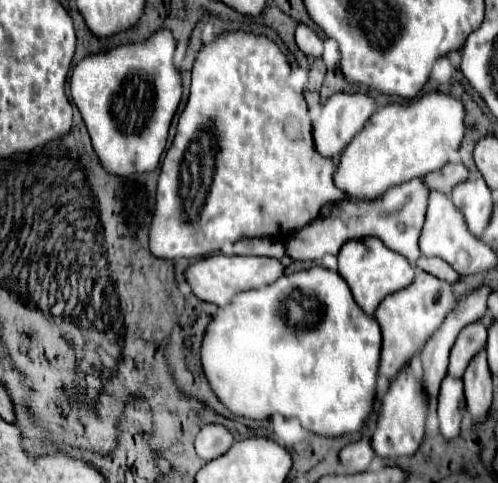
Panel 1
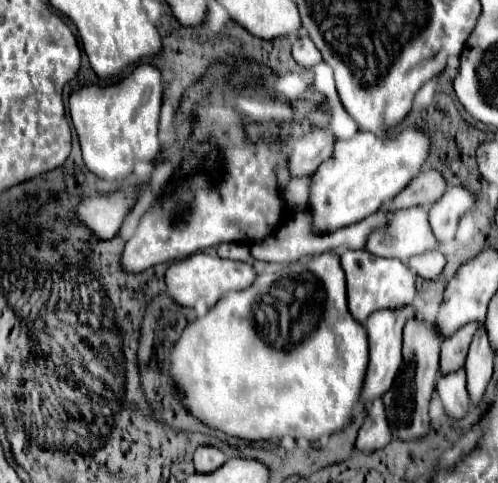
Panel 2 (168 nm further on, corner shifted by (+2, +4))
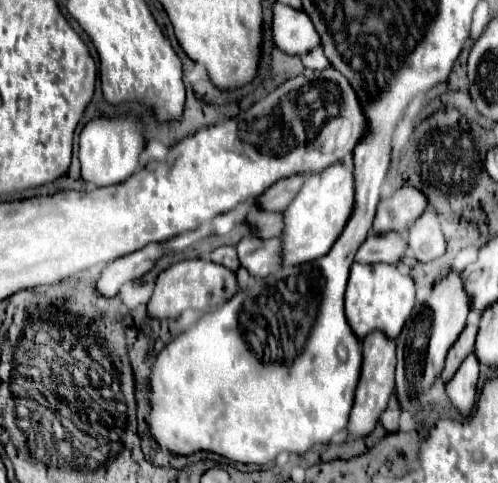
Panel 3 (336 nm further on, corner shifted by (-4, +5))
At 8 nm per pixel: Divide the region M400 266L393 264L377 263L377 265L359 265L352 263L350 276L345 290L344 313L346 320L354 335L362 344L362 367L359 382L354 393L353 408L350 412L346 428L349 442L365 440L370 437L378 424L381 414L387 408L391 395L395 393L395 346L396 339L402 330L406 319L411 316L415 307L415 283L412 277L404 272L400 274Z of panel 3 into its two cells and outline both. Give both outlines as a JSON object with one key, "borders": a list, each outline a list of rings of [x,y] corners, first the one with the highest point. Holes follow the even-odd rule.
{"borders":[[[[352,263],[345,290],[344,313],[350,329],[358,339],[364,340],[365,336],[375,331],[380,331],[381,334],[385,334],[386,338],[392,340],[396,340],[399,336],[406,319],[411,316],[412,309],[415,307],[415,283],[406,272],[400,274],[398,272],[400,269],[400,266],[393,264],[359,265]]],[[[380,331],[371,332],[361,340],[362,367],[359,382],[354,393],[353,408],[346,428],[349,442],[370,437],[381,414],[387,408],[391,395],[395,393],[395,346],[397,341],[386,338]]]]}

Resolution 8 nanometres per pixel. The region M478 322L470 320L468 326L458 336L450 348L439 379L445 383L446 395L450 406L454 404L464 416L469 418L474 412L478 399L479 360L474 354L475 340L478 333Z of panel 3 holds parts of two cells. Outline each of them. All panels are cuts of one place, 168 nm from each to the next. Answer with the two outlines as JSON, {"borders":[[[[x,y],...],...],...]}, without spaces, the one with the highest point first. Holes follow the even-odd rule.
{"borders":[[[[470,320],[468,326],[464,327],[464,331],[458,336],[457,341],[450,348],[448,355],[446,355],[442,372],[439,375],[439,379],[443,383],[449,382],[453,378],[467,354],[471,354],[474,351],[478,327],[476,320]]],[[[474,352],[467,354],[453,378],[445,383],[445,393],[450,406],[454,404],[464,414],[462,416],[464,419],[469,418],[476,406],[479,392],[476,385],[478,385],[481,367],[482,365],[479,364],[478,357]]]]}

